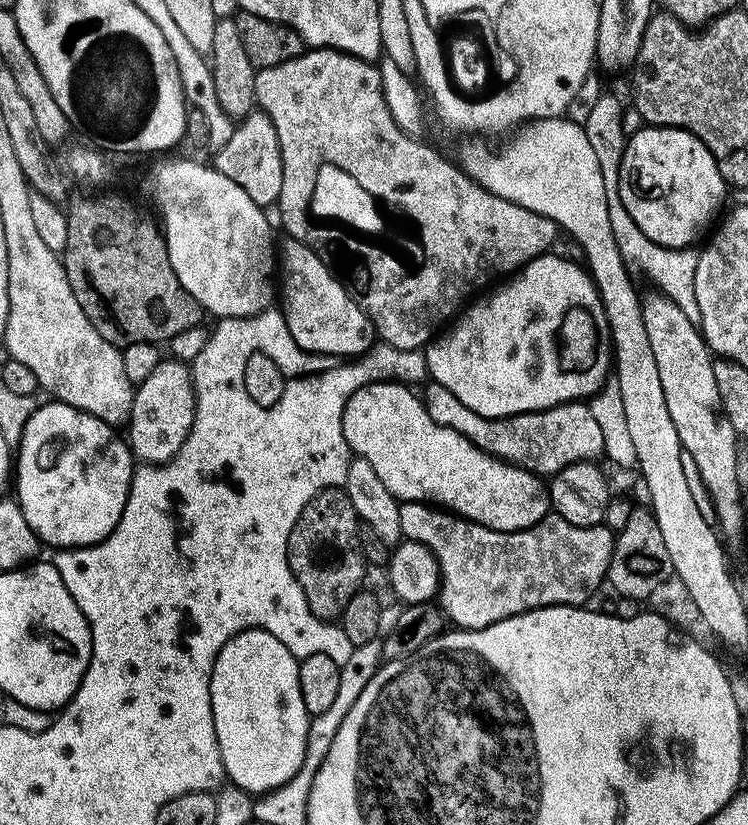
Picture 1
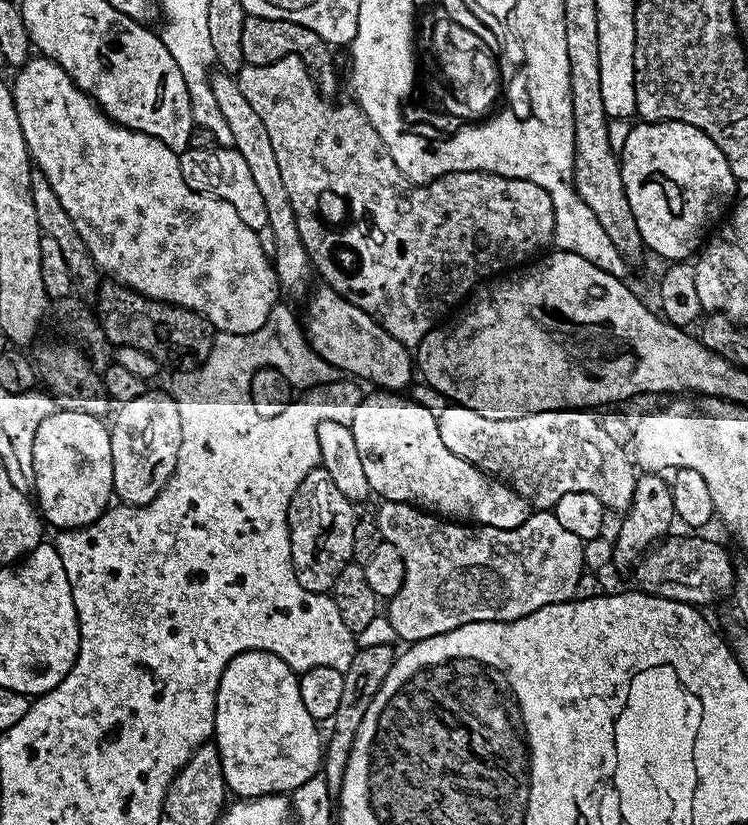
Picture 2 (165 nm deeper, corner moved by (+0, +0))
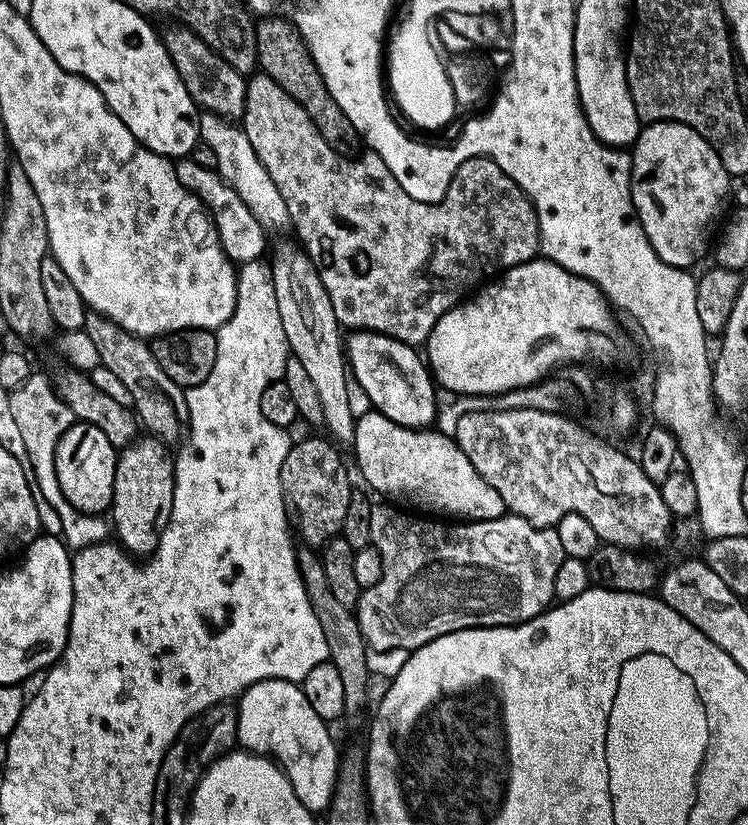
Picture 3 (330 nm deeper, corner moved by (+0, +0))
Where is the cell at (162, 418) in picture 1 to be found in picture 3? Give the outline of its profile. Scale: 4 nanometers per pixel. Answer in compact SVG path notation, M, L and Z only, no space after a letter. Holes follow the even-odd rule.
M145 435L133 440L116 458L110 524L120 547L136 558L151 557L172 513L176 466L173 453L168 452L169 445Z

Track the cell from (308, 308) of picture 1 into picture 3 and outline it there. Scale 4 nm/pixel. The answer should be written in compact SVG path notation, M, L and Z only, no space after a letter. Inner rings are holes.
M352 330L346 336L346 365L350 376L355 379L369 398L371 407L381 412L390 422L398 422L403 428L423 428L436 423L435 396L437 385L434 377L425 361L422 359L415 347L403 344L394 338L390 338L381 332L365 332L363 330Z

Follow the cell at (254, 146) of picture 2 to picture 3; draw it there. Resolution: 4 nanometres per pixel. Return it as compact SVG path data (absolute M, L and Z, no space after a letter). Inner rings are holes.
M295 243L284 244L276 252L276 257L270 260L272 266L272 296L278 298L278 318L280 319L280 331L283 343L287 344L288 351L306 369L306 375L310 377L310 383L318 394L318 402L322 405L324 415L323 427L328 428L327 435L337 445L351 445L356 433L356 417L350 412L349 393L346 391L347 380L350 377L346 365L346 344L342 339L342 329L336 321L334 306L330 306L330 294L326 286L322 286L322 278L318 270L312 265L312 259L303 247Z

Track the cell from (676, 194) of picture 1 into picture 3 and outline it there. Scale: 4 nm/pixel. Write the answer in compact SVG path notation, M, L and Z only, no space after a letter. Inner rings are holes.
M673 120L645 123L636 143L631 145L630 155L632 205L654 254L670 266L691 269L707 248L709 251L714 228L712 232L708 224L721 219L720 211L728 196L730 177L726 166L722 166L722 158L702 134Z

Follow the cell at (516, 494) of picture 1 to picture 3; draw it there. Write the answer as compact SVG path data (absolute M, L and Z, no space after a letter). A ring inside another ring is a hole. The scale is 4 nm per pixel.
M371 410L360 416L356 421L356 433L351 442L351 447L356 448L356 464L360 467L360 472L364 475L364 480L376 492L381 492L381 497L392 498L388 496L404 495L416 509L424 514L431 514L436 518L455 518L460 522L471 522L474 520L497 520L499 516L505 515L506 509L502 498L498 494L498 490L494 490L494 486L490 486L490 482L486 482L482 478L482 474L478 474L478 470L474 470L474 466L470 462L470 458L466 458L466 454L457 446L455 439L451 436L444 436L437 430L425 430L423 428L403 428L398 426L398 422L390 422L390 418L386 418L381 412Z

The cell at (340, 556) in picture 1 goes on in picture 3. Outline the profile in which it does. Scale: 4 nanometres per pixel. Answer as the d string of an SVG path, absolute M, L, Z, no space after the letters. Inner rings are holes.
M308 436L300 441L297 439L286 454L286 462L282 462L280 475L284 499L294 513L295 531L296 528L300 531L303 543L308 546L323 546L341 535L346 506L350 506L354 491L353 485L348 485L344 464L336 453L337 445L331 439L321 436Z

